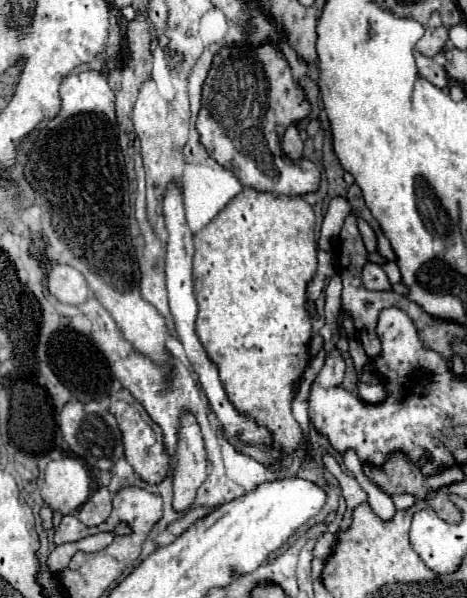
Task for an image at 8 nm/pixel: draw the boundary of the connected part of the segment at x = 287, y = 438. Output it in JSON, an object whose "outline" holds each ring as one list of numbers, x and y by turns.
{"outline":[[243,189,221,215,195,233,193,277,195,295,199,303,197,335,207,349,213,363,219,367,221,383,231,403,269,427,275,445,281,451,293,453,303,443,303,433,291,415,291,385,303,375,307,367,307,341,311,337,311,323,307,313,305,287,317,273,317,247,313,241,315,215,301,197,285,197,273,193,257,193]]}

